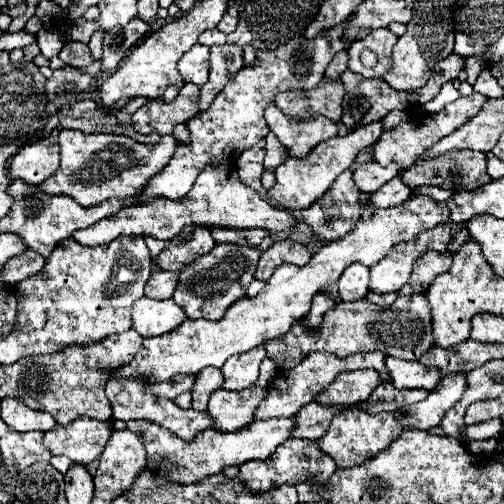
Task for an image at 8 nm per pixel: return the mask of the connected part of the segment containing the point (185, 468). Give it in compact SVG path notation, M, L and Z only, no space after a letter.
M295 416L291 418L273 418L273 420L255 420L251 426L239 430L239 432L221 432L221 430L205 430L199 432L193 442L183 442L173 432L167 432L165 428L159 428L157 424L133 420L127 422L131 432L143 434L141 440L147 448L147 468L171 482L181 484L195 484L203 480L205 476L219 474L227 466L239 466L247 460L265 460L273 454L273 450L283 444L287 438L291 438L291 432L295 428Z

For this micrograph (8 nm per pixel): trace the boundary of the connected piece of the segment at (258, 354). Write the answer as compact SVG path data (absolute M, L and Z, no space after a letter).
M263 346L243 352L243 354L237 354L237 356L231 356L221 368L223 378L225 378L223 388L239 392L243 388L253 386L259 376L259 364L265 356L267 356L267 352Z

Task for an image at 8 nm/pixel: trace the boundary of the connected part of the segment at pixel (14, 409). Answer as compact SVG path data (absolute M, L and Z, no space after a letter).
M13 398L1 400L1 420L17 432L29 432L29 430L47 432L47 430L53 430L57 424L49 412L31 410L29 406Z

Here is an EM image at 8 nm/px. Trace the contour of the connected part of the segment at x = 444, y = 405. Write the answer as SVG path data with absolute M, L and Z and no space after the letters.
M449 374L439 382L439 386L433 392L429 392L429 396L423 402L411 404L407 410L395 412L395 418L405 430L431 430L439 426L445 412L461 400L463 392L465 374Z

